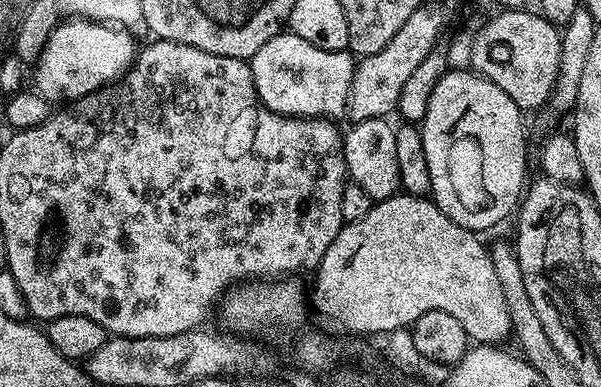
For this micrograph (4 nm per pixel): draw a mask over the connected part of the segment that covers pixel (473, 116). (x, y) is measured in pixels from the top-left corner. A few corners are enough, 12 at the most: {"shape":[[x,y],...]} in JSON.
{"shape":[[446,70],[419,125],[431,199],[493,228],[527,188],[523,109]]}

